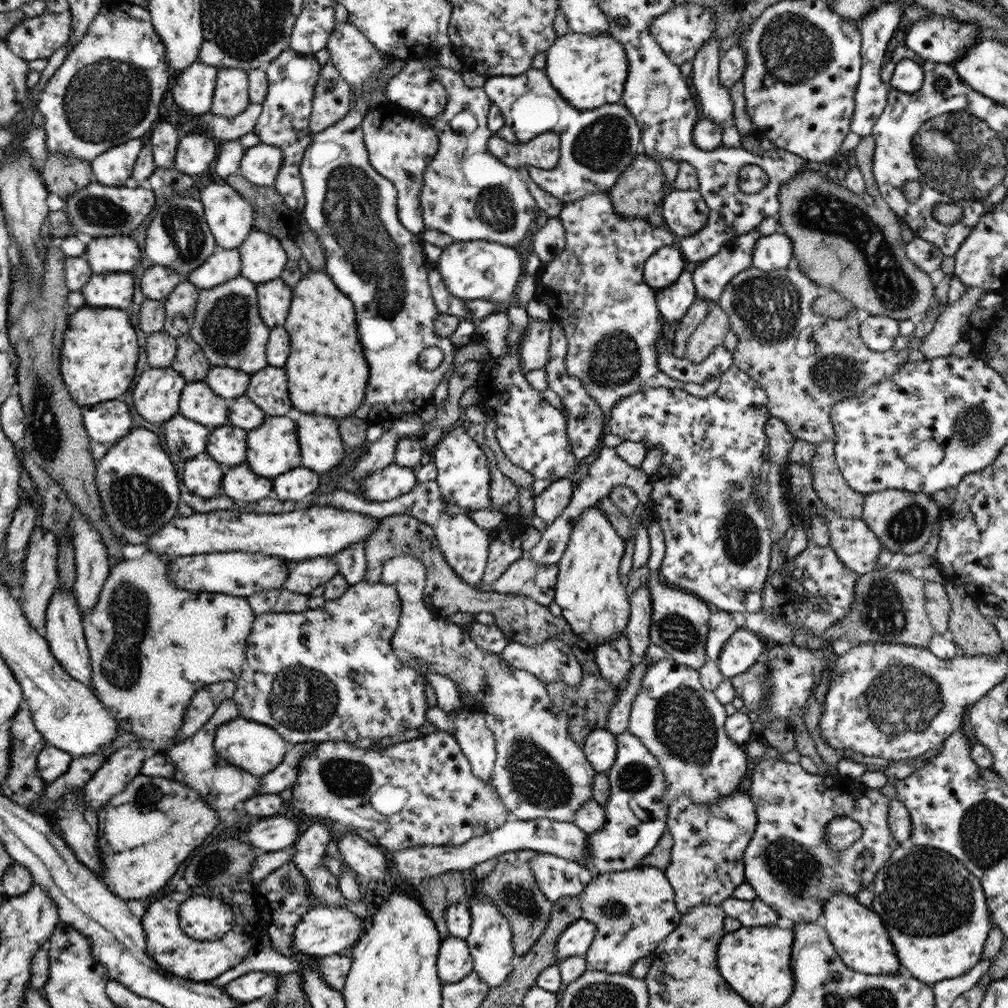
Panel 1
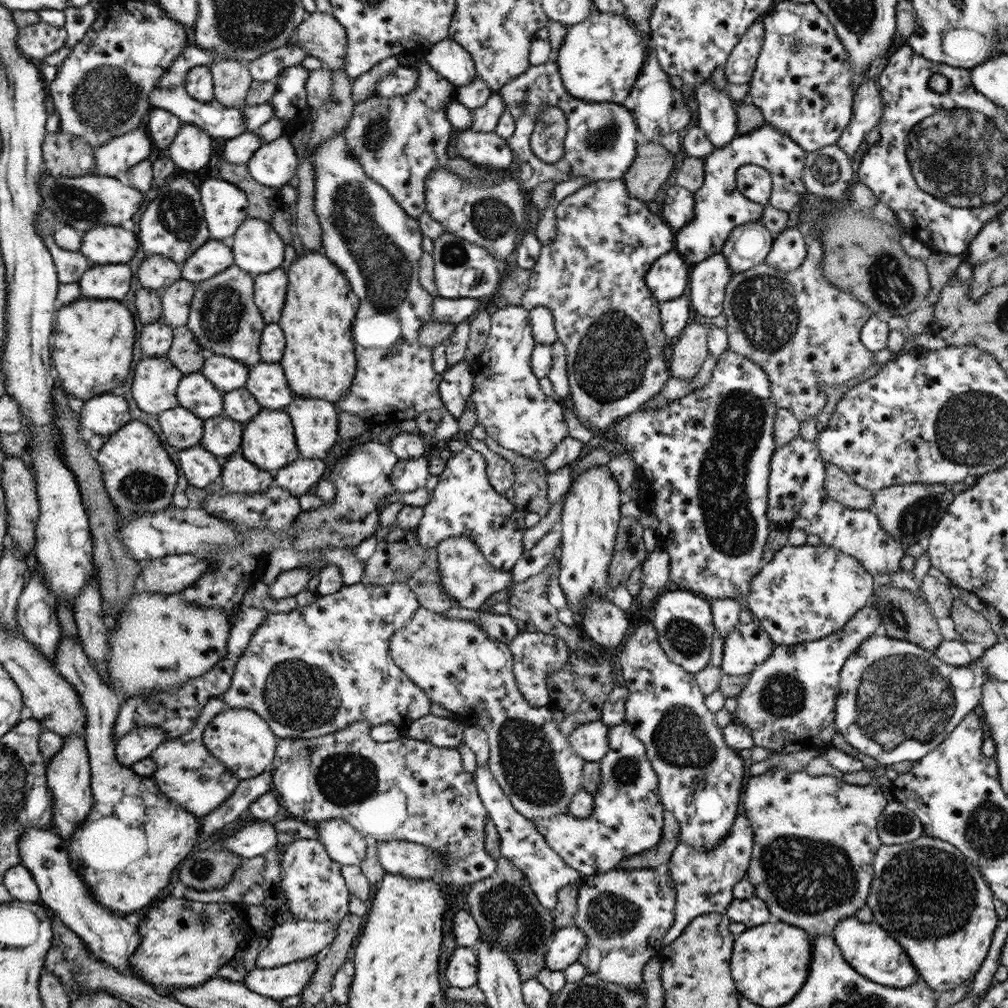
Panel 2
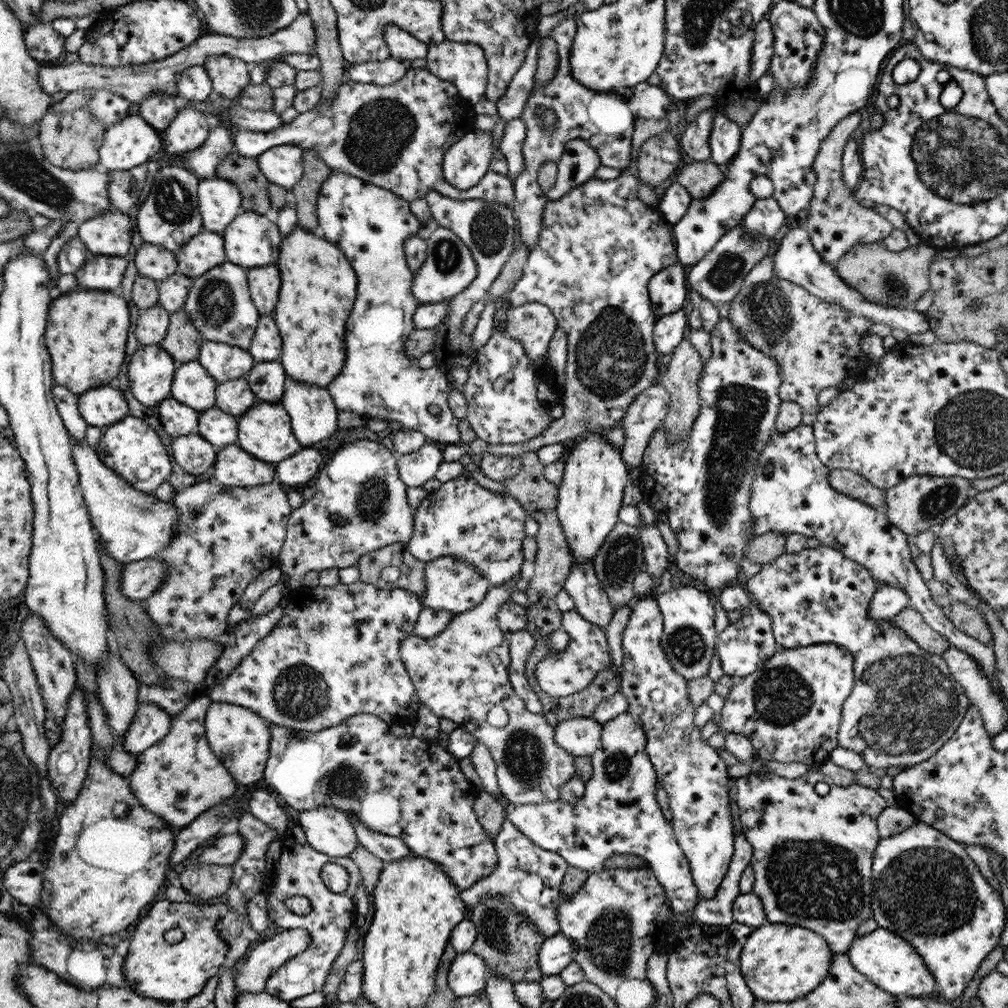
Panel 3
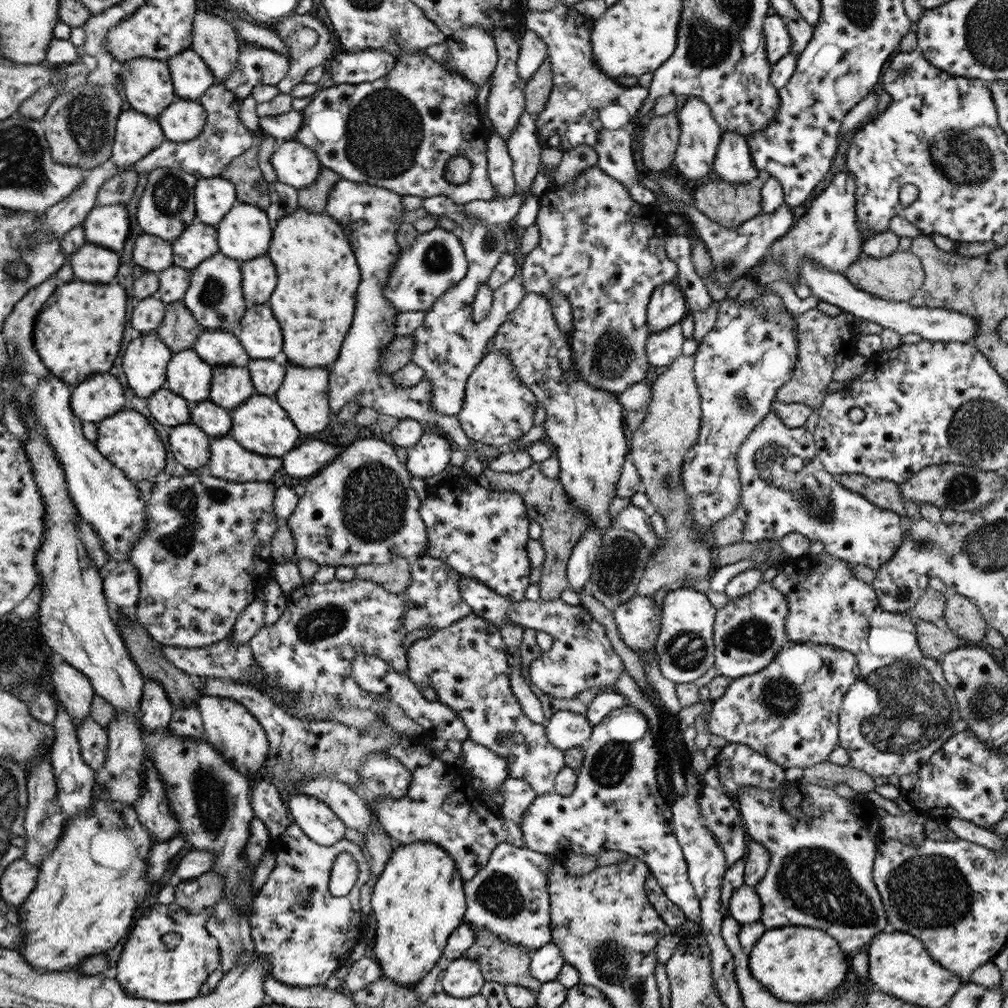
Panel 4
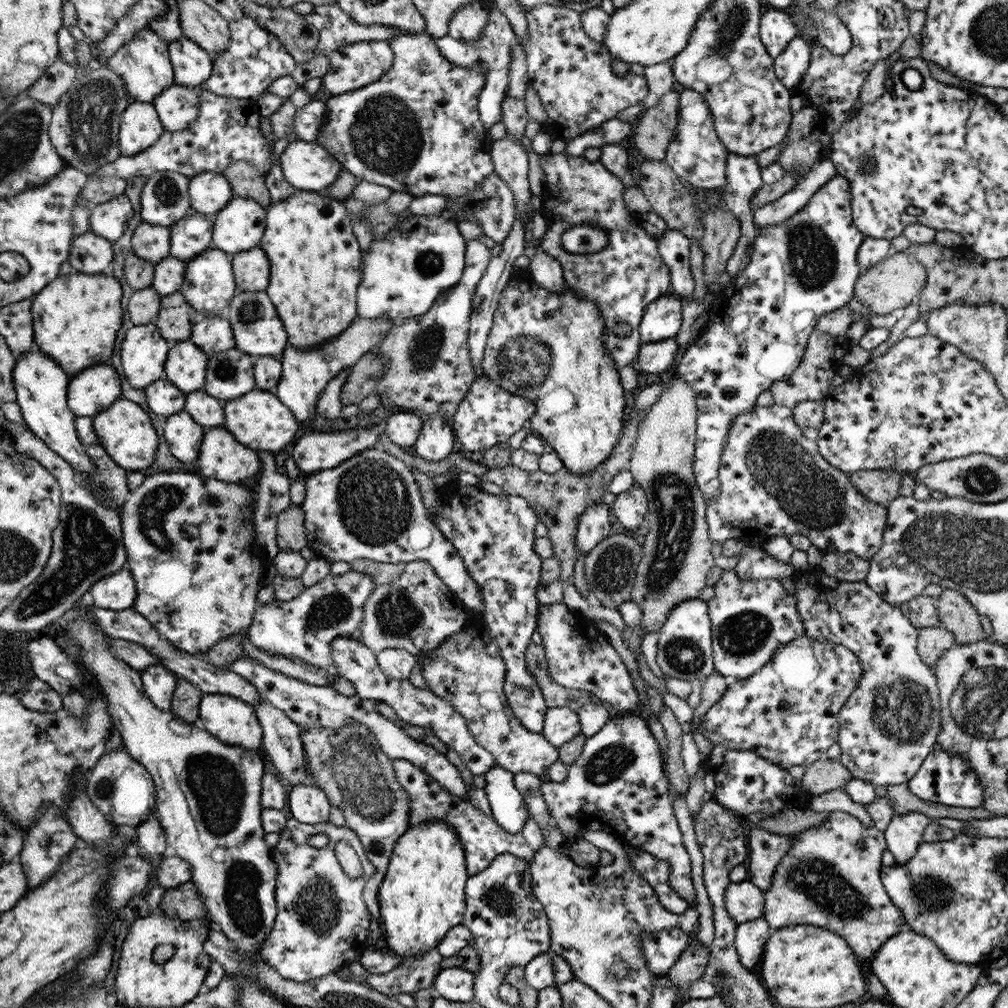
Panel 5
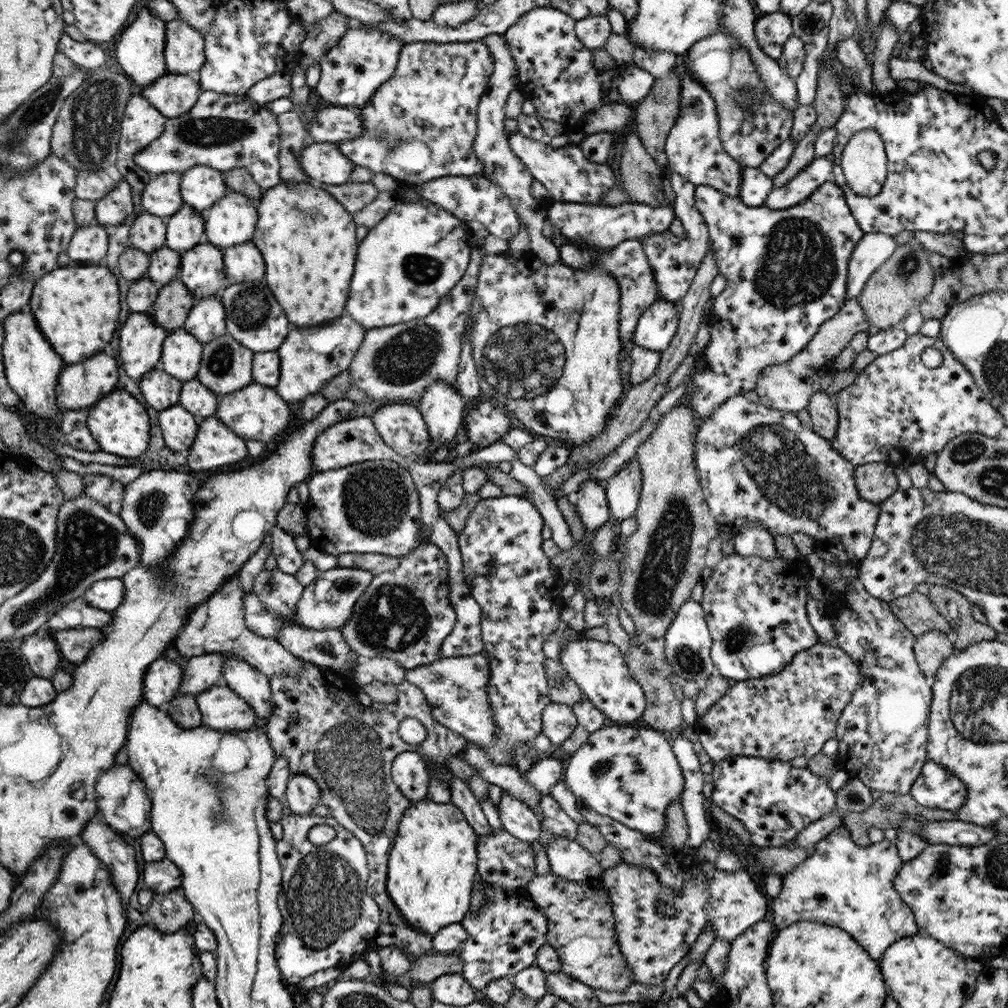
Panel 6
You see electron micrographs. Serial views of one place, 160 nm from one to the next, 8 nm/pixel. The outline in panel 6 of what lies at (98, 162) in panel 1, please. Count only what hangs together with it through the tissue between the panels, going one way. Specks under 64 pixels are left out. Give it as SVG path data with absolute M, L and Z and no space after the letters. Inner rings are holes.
M139 92L128 99L123 112L119 152L138 155L166 130L167 117Z

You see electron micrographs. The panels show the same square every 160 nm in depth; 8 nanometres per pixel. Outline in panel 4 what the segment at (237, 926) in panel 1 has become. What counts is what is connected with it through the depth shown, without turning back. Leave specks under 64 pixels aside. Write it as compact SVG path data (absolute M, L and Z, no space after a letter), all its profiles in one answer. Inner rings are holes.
M157 903L147 908L138 917L136 926L124 944L116 966L118 974L115 980L131 997L159 1003L195 999L208 976L220 968L222 960L219 941L207 929L207 920L212 914L212 907L192 914L176 903ZM170 932L182 935L180 944L173 950L168 949L162 941L162 936Z

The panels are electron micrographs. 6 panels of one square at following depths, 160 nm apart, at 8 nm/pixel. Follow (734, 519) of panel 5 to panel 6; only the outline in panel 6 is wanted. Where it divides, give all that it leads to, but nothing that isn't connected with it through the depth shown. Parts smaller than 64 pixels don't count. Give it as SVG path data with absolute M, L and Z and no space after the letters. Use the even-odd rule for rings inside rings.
M743 395L734 396L725 400L714 413L712 417L699 422L698 433L695 440L695 460L697 464L697 473L699 482L704 492L705 500L709 506L709 511L714 520L719 524L720 530L734 534L740 532L749 524L761 524L768 532L775 537L777 534L794 534L803 532L811 536L818 544L818 547L827 550L830 554L836 555L836 558L842 563L858 565L861 560L867 557L874 538L876 523L880 514L880 507L873 502L862 499L856 489L855 484L855 466L850 464L834 447L832 441L826 440L823 436L814 433L812 429L804 427L796 414L792 412L780 412L780 410L765 408L760 403L753 403L744 398Z

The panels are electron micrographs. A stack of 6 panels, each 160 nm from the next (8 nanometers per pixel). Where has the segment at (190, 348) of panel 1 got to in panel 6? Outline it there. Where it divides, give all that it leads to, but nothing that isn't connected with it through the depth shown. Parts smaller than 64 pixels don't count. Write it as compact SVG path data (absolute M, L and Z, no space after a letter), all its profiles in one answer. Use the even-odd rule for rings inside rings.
M177 278L160 287L151 315L158 325L172 332L186 327L187 316L195 303L193 293Z

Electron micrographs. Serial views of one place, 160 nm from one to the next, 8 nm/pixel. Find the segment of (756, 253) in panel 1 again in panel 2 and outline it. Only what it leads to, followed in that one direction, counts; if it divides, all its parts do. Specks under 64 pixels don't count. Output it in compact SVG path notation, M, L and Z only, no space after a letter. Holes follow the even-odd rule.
M784 229L775 237L771 249L763 260L768 266L790 272L798 268L807 253L806 236L799 229Z

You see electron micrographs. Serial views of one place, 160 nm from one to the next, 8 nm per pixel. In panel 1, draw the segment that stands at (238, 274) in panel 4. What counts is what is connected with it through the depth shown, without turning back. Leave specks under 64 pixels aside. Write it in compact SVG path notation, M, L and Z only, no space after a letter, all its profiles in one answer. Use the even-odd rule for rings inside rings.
M242 275L227 283L208 290L200 289L195 316L190 324L189 335L203 349L211 367L236 368L252 374L259 372L266 364L268 328L258 316L256 304L256 283Z

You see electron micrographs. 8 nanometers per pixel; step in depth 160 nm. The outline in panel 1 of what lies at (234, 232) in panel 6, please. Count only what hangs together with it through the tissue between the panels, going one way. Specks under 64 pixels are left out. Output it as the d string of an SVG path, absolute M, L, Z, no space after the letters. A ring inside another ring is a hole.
M252 231L238 248L242 257L241 275L256 284L280 278L286 266L287 252L284 249L280 246L280 239L271 233Z

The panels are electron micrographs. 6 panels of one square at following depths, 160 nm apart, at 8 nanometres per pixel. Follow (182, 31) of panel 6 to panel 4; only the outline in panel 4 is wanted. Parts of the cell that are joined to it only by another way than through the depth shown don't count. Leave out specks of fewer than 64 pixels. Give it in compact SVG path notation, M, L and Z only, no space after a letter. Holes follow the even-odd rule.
M191 48L167 59L171 79L179 98L198 101L216 84L215 75L206 61Z

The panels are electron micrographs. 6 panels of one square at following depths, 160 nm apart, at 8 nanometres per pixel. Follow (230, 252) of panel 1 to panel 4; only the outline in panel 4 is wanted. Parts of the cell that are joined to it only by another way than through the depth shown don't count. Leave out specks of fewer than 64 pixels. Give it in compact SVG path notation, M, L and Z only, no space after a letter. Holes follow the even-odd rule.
M196 220L171 244L174 245L174 264L191 272L219 252L218 229Z

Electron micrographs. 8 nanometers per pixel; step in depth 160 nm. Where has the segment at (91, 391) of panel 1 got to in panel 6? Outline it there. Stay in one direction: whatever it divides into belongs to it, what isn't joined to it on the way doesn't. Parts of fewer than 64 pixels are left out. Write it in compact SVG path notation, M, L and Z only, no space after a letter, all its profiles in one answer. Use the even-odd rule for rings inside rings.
M104 263L98 265L73 265L58 267L43 279L36 281L29 302L32 315L38 321L43 335L51 342L55 352L63 358L64 365L79 364L100 353L112 340L120 318L120 296L117 276Z

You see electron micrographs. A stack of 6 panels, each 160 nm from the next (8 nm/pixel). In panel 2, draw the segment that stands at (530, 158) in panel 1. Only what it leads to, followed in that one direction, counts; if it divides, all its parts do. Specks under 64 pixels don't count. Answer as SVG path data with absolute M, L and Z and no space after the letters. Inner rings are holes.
M554 106L543 108L537 116L534 134L531 135L531 148L546 164L558 162L564 155L564 141L567 122L564 113ZM464 130L456 138L456 157L472 162L476 167L508 169L512 155L506 140L495 132Z

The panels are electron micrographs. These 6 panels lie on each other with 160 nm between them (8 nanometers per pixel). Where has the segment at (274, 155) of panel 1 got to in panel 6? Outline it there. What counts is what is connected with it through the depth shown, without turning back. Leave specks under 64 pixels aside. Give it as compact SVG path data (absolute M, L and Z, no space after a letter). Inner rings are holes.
M333 142L310 144L300 155L299 163L311 177L310 183L316 187L321 187L321 184L349 185L351 172L356 165L342 155L338 144Z

